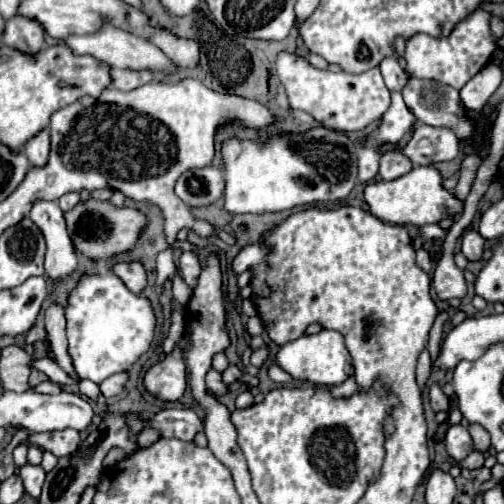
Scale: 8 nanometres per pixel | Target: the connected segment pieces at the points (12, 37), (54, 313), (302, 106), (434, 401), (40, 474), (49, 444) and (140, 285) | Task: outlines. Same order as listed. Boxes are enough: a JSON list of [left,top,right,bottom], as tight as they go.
[[2,16,46,56],[46,304,74,376],[276,52,390,132],[430,384,448,412],[20,466,46,498],[30,428,80,456],[114,262,146,294]]

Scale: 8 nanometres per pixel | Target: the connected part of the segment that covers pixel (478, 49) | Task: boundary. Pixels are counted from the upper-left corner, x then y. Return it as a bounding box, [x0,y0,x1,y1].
[406,10,496,90]

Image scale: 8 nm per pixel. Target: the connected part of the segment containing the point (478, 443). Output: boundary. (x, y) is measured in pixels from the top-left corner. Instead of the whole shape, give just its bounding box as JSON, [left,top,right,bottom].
[468,424,488,452]

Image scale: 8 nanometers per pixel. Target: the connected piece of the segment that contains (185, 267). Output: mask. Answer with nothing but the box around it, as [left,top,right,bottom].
[180,252,200,290]

